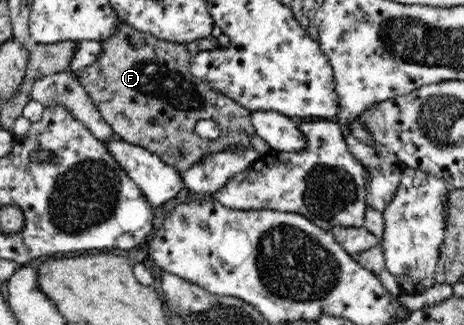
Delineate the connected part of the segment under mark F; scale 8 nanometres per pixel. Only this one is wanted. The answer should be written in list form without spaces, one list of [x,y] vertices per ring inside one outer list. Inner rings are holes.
[[[120,20],[114,34],[101,41],[101,52],[97,60],[76,72],[78,81],[92,98],[96,109],[122,140],[151,151],[182,174],[206,154],[250,146],[255,134],[251,110],[192,75],[190,61],[193,56],[184,44],[158,39],[155,35],[137,31]],[[202,119],[212,119],[218,123],[221,129],[220,139],[207,140],[196,134],[194,127]]]

